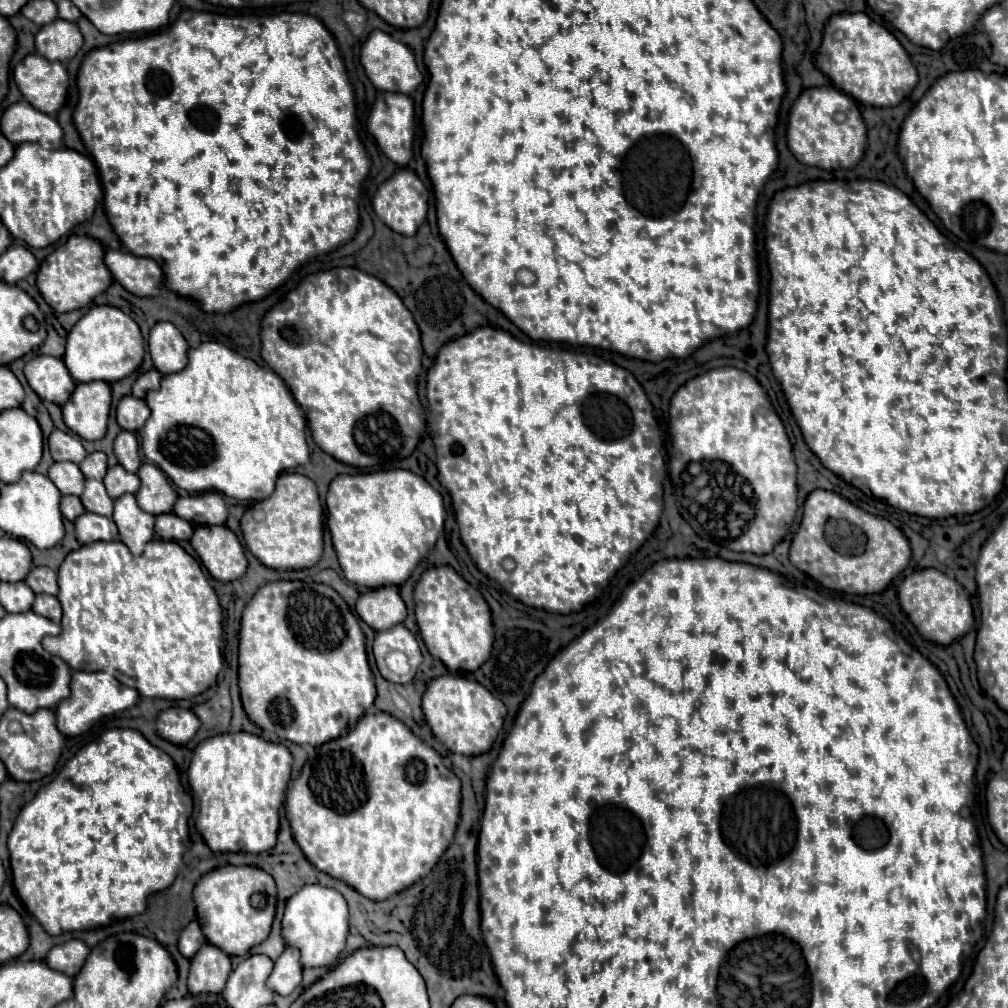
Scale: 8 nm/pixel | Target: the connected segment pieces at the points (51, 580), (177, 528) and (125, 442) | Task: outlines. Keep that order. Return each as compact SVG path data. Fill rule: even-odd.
M35 566L31 568L29 576L25 578L25 582L33 588L35 594L57 594L59 586L57 586L57 574L47 568L47 566Z
M169 512L165 516L157 516L155 532L163 540L189 540L193 534L193 524L189 524L187 520L181 520L177 514Z
M129 430L119 432L119 436L115 438L115 456L125 470L137 472L141 458L139 458L139 442L133 432Z

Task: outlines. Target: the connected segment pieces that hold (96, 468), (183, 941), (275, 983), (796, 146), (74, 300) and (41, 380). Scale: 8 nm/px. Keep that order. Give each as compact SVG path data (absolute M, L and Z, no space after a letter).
M105 452L89 454L83 462L79 462L79 468L85 474L85 478L103 480L103 476L107 472L107 456L105 456Z
M193 920L185 926L185 930L179 936L179 952L185 958L191 958L205 942L207 940L205 940L205 934L201 932L201 926L197 924L197 920Z
M287 946L283 954L275 960L275 968L267 980L267 986L277 994L291 994L303 978L303 966L299 962L299 952L293 946Z
M807 88L801 92L801 96L795 100L791 108L787 144L801 164L825 170L853 168L865 152L867 126L863 122L857 102L851 96L845 96L845 92L841 92L839 88Z
M71 234L63 246L59 246L41 262L37 272L37 288L41 290L45 302L57 312L71 312L91 304L95 296L109 288L111 282L113 276L109 268L105 268L105 248L99 240L85 234Z
M35 356L25 364L25 378L41 400L65 404L77 386L65 362L55 356Z

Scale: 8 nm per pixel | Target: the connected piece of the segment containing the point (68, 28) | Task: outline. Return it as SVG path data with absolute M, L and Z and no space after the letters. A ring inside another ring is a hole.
M57 18L41 26L41 30L35 36L35 46L37 54L45 56L47 60L67 62L83 46L83 34L75 22Z

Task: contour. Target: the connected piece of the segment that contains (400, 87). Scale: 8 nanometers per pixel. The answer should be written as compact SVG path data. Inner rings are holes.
M373 30L369 34L369 38L365 40L365 44L361 48L361 64L365 68L367 78L375 84L377 90L411 94L423 82L423 74L417 68L413 52L403 42L395 40L393 36L389 36L383 30Z

